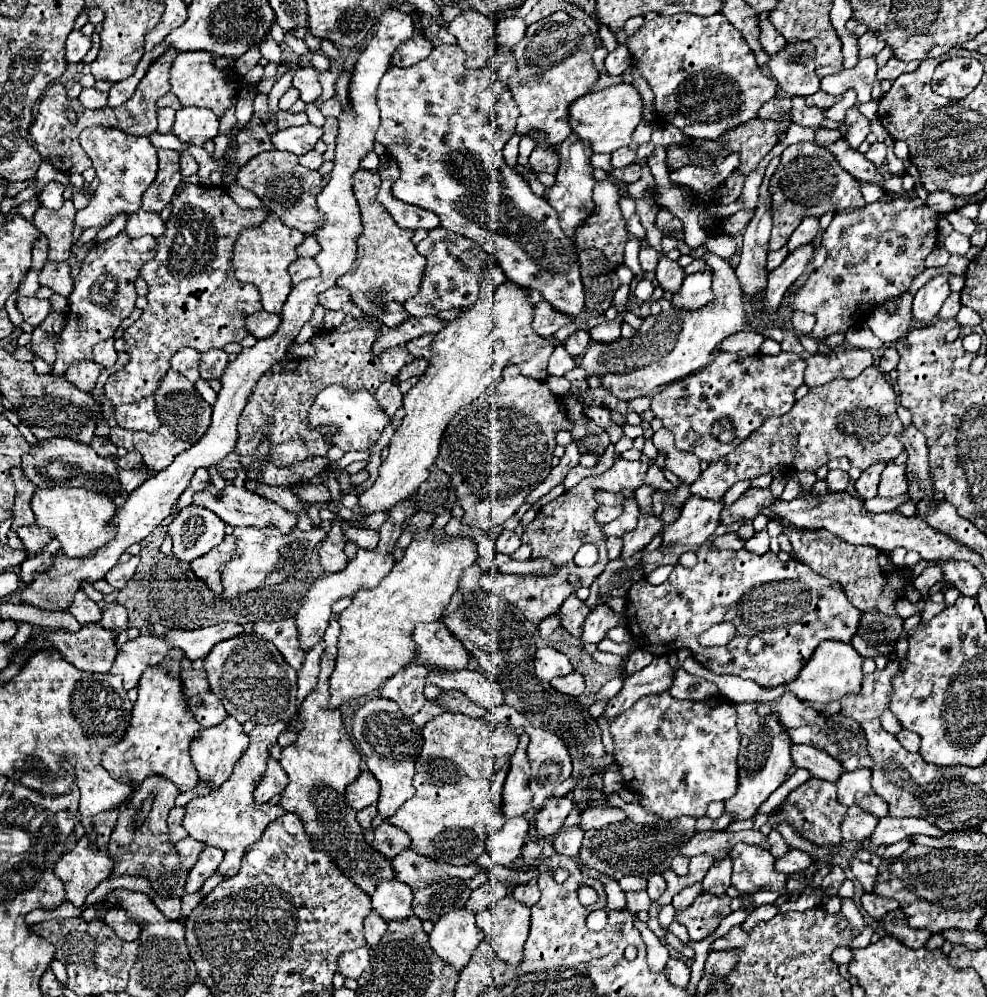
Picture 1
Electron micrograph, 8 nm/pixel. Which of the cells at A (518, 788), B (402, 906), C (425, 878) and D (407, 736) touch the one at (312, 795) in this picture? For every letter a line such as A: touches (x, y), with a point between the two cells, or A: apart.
A: apart
B: touches (379, 881)
C: touches (392, 868)
D: touches (355, 744)

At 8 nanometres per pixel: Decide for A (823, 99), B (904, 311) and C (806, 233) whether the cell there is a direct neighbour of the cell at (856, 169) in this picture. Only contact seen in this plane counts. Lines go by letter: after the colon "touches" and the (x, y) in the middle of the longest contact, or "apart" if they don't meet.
A: apart
B: apart
C: apart

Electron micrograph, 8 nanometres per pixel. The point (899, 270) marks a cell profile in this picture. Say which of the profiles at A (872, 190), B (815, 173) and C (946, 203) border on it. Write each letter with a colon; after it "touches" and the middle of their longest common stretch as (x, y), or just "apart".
A: touches (876, 200)
B: touches (851, 207)
C: touches (930, 208)

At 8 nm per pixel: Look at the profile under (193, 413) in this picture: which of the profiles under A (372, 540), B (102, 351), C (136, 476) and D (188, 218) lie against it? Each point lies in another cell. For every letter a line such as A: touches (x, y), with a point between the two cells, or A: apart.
A: apart
B: touches (112, 364)
C: touches (146, 468)
D: touches (112, 402)

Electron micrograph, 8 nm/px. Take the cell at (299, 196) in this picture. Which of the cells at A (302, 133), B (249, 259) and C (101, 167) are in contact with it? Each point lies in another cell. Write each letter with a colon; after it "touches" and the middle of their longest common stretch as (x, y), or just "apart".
A: touches (287, 151)
B: touches (287, 225)
C: apart

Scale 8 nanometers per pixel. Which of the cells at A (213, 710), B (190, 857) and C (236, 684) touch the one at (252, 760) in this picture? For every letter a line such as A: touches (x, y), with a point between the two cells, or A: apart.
A: apart
B: touches (197, 839)
C: touches (273, 722)

